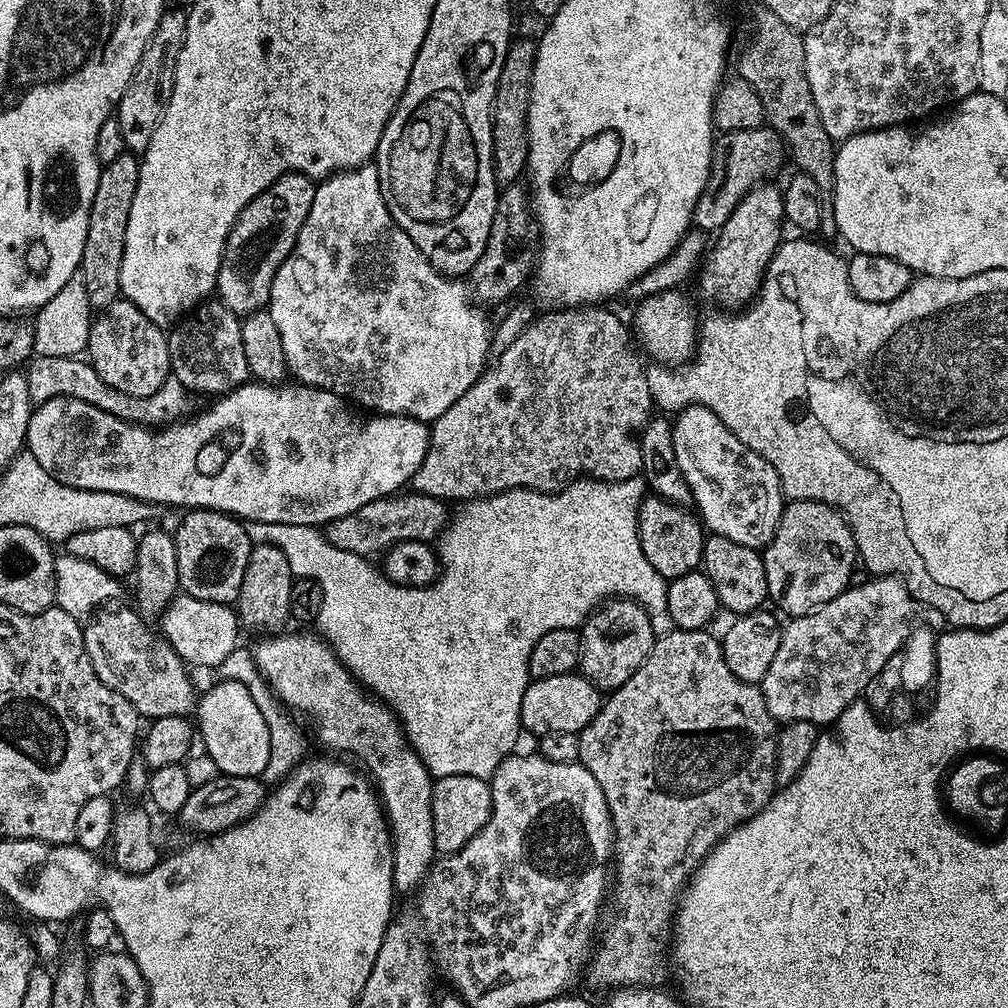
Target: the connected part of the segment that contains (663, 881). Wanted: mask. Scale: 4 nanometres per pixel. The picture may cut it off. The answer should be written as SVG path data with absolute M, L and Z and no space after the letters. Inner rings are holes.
M676 628L670 634L659 637L655 646L650 650L650 654L646 658L646 662L642 662L642 666L638 666L638 670L634 670L634 674L630 674L630 678L625 682L621 688L615 689L611 693L612 696L603 701L600 706L600 712L595 716L592 721L586 725L581 732L580 737L580 758L579 763L583 764L586 770L590 770L590 774L594 774L594 782L598 782L598 786L602 786L602 794L606 798L606 806L608 807L608 813L612 819L612 838L614 841L614 892L616 888L616 912L617 916L609 922L608 925L603 925L602 931L598 936L598 943L595 945L594 951L590 956L590 963L586 968L586 980L588 976L588 984L592 988L608 988L607 990L619 990L622 988L634 988L637 986L660 986L667 976L670 976L670 941L672 939L672 921L675 917L676 910L678 907L678 901L684 891L685 884L688 883L692 878L693 872L695 872L697 866L703 862L711 853L712 848L718 843L722 837L726 834L730 834L739 826L739 824L745 824L747 820L754 814L758 814L762 811L767 804L772 801L774 793L777 791L778 785L776 783L776 737L778 735L778 722L770 714L770 710L766 706L764 701L764 693L760 691L759 687L754 684L747 684L742 682L742 678L738 678L730 670L730 666L726 666L726 658L724 657L724 645L719 639L716 640L711 636L711 631L701 630L695 632L694 630L682 630Z

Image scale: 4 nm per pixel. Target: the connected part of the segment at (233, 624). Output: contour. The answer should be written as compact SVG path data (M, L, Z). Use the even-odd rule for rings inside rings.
M183 594L177 595L175 600L168 603L158 623L163 639L167 640L168 645L180 655L185 665L193 669L194 667L219 669L226 654L230 654L230 650L238 647L236 635L242 632L237 613L229 605L202 602L198 598Z

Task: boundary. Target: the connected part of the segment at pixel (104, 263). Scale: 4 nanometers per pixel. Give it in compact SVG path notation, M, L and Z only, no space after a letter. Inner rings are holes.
M127 150L118 158L114 158L114 162L101 167L98 190L94 190L94 202L90 206L86 246L82 250L79 270L83 281L86 282L87 297L93 309L109 308L120 296L126 222L130 222L130 206L134 206L134 190L138 190L139 177L140 161Z

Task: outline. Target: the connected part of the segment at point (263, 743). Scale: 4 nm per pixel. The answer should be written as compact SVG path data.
M221 679L205 695L204 693L197 701L196 728L198 736L202 738L205 755L213 758L221 775L232 777L261 777L270 758L270 730L266 724L266 718L254 703L254 698L242 682L237 680Z

